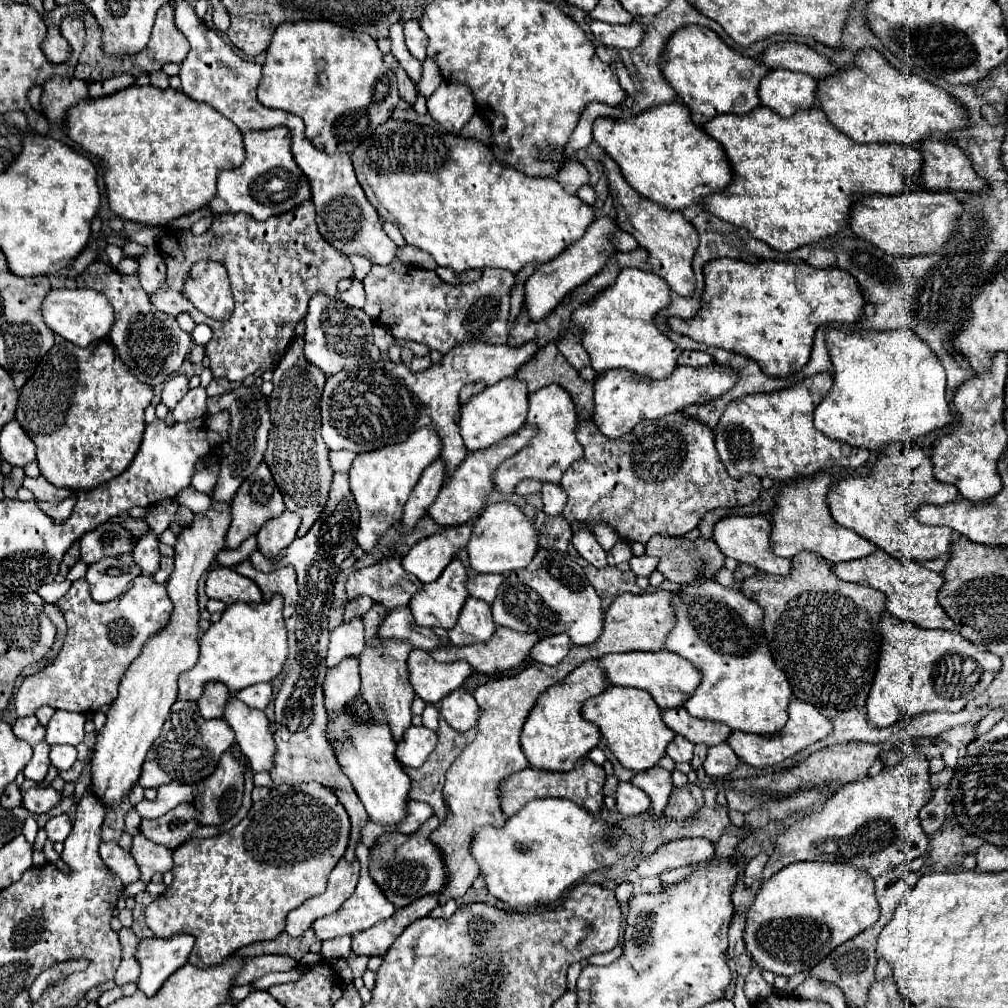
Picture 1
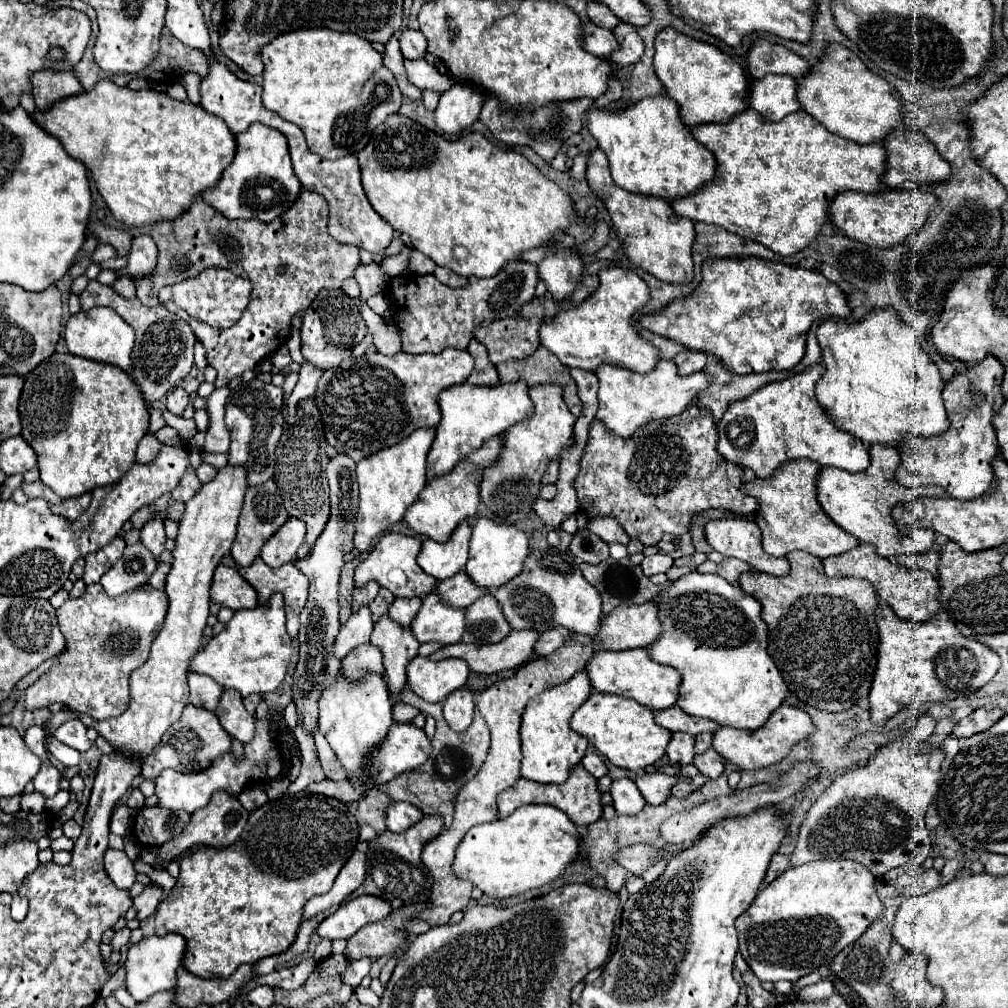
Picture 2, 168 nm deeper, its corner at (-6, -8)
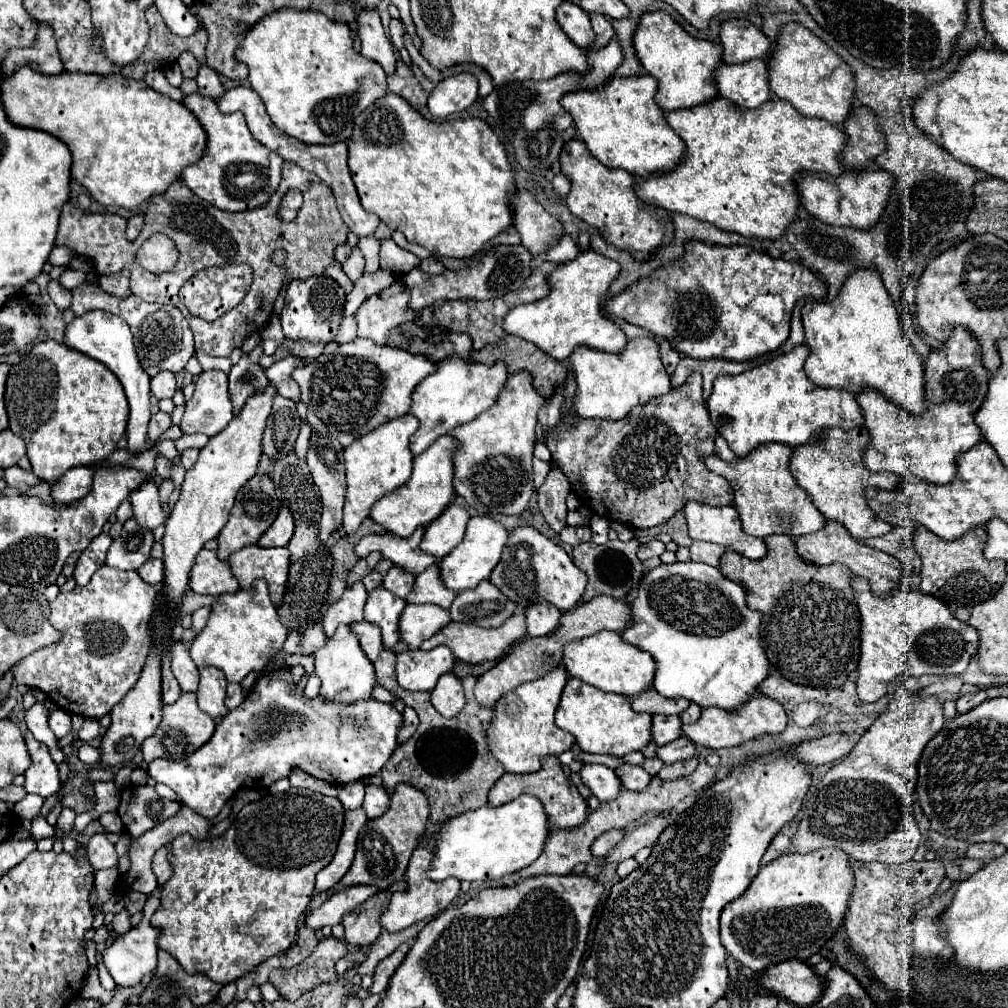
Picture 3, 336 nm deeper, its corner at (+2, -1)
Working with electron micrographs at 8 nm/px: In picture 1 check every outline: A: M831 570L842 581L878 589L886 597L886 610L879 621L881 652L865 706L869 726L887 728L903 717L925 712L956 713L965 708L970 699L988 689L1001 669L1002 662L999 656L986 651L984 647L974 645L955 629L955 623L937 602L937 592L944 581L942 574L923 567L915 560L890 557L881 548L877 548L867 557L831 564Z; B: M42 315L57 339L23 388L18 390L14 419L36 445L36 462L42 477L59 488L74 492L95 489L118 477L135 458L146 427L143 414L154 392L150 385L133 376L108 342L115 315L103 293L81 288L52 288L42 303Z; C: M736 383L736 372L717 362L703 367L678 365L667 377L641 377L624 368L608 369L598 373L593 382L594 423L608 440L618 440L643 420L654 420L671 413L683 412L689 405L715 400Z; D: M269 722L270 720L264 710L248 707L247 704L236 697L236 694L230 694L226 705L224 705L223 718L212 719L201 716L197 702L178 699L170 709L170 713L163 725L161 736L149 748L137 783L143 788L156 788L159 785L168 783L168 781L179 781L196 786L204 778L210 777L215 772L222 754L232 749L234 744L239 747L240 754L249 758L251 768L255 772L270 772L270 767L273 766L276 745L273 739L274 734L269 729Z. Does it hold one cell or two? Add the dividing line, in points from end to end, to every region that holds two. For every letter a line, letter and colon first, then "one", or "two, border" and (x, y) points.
A: two, border (886, 611), (924, 628), (954, 629)
B: two, border (57, 338), (61, 337), (83, 347), (100, 340), (107, 340)
C: one
D: two, border (223, 717), (234, 736), (235, 743)

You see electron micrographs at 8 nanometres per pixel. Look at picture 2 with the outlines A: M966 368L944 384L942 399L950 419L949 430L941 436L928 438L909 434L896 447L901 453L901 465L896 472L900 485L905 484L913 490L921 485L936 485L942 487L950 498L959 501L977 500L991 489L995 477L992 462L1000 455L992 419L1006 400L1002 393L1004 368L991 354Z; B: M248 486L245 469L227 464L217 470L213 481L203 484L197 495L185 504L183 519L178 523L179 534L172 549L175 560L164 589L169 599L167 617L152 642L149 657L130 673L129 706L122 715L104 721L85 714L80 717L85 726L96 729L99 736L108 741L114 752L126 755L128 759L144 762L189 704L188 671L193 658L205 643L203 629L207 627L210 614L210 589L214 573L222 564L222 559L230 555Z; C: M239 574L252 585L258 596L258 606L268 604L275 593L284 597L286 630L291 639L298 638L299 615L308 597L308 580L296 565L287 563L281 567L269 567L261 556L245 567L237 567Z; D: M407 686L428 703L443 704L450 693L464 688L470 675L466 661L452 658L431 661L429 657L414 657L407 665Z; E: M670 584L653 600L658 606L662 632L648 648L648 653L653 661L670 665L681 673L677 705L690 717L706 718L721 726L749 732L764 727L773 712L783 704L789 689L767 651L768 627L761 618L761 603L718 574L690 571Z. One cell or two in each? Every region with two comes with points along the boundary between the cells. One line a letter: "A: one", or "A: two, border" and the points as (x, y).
A: one
B: one
C: one
D: one
E: one

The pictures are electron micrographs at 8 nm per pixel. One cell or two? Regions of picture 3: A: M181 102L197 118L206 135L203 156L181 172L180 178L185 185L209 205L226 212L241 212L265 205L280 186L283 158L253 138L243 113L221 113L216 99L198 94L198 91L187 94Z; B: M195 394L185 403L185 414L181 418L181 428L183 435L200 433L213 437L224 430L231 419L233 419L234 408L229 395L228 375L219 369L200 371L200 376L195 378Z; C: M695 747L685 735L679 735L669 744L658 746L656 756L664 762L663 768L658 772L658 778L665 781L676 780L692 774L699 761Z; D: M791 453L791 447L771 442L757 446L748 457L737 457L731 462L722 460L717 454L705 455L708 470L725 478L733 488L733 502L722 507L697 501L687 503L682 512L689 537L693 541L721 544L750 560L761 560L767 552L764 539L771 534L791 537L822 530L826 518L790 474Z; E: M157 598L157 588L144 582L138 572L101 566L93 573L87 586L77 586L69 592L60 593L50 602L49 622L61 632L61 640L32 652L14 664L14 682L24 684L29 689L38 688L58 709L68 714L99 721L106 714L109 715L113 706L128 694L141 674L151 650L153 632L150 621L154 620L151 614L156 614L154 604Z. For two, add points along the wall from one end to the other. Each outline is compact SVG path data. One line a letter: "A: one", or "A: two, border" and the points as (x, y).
A: one
B: one
C: two, border (695, 756), (679, 761), (664, 764)
D: two, border (731, 505), (738, 513), (741, 528), (746, 533), (763, 539)
E: one

